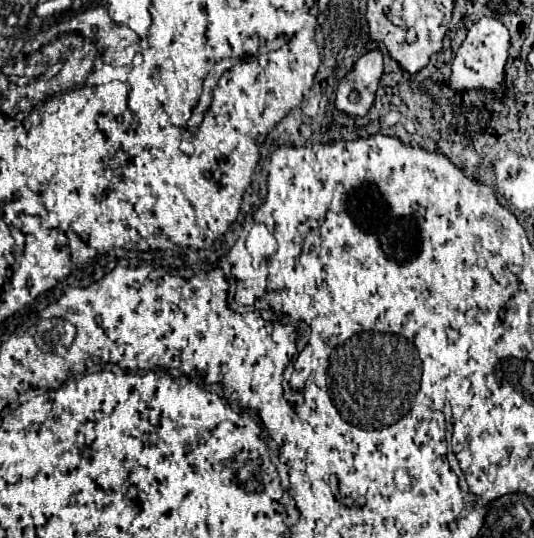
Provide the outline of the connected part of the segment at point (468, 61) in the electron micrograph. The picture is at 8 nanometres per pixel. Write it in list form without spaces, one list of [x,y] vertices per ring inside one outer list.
[[[482,17],[478,23],[474,23],[468,31],[468,37],[456,51],[454,63],[452,63],[452,77],[450,85],[454,91],[466,91],[466,89],[492,89],[496,95],[502,95],[504,91],[504,65],[508,57],[508,43],[510,35],[508,29],[490,17]]]

